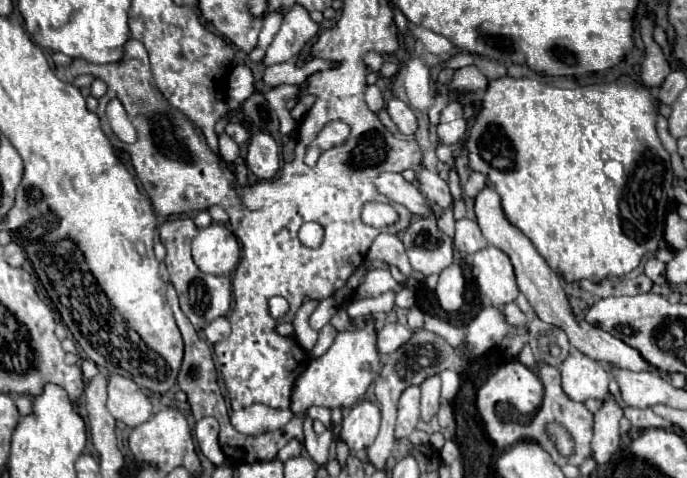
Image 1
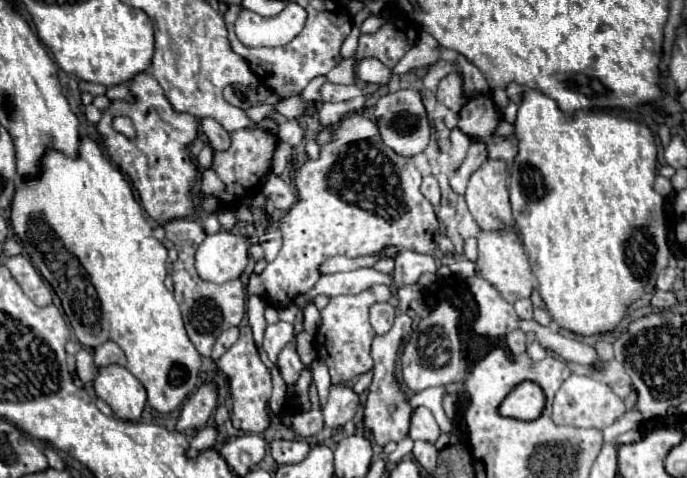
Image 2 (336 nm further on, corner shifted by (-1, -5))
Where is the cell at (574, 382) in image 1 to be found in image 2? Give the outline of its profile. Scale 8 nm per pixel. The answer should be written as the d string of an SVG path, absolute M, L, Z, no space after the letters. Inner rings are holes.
M570 375L558 389L554 399L552 419L556 425L572 425L572 427L598 427L604 429L612 425L626 411L624 401L614 395L610 385L590 375Z

